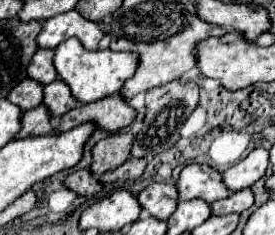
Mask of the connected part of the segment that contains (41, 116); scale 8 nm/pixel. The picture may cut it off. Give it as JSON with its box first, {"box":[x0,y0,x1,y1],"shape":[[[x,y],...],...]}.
{"box":[16,105,52,139],"shape":[[[38,105],[36,109],[22,113],[22,127],[20,127],[20,133],[16,135],[16,139],[34,137],[34,135],[48,135],[48,133],[52,133],[52,117],[46,107]]]}

